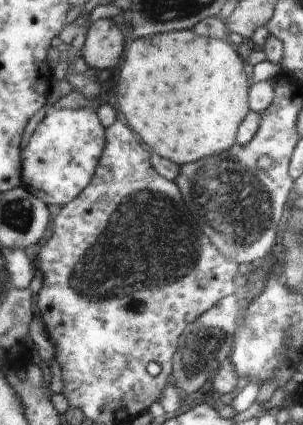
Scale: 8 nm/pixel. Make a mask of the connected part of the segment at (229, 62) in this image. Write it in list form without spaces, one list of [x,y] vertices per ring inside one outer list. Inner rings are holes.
[[[192,30],[135,38],[119,73],[119,109],[151,153],[180,167],[224,153],[236,144],[240,122],[250,111],[244,67],[228,39],[205,39]]]

